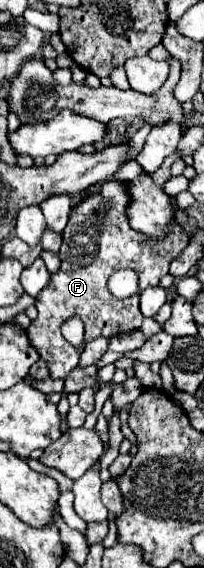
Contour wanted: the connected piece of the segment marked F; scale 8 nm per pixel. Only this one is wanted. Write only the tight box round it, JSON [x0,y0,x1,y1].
[26,181,188,379]

